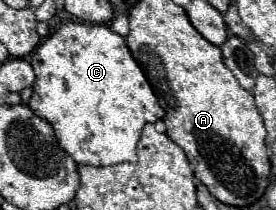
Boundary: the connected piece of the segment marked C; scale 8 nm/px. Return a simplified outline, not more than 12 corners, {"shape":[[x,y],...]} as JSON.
{"shape":[[65,24],[29,106],[77,164],[135,162],[165,118],[127,40]]}

